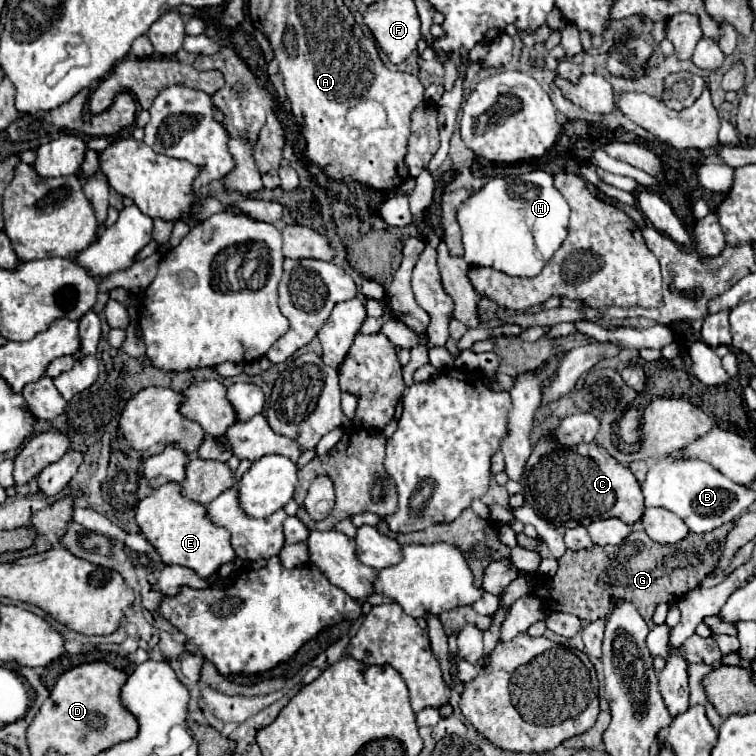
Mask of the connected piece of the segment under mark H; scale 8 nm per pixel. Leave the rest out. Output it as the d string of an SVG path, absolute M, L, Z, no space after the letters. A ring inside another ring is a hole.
M546 171L494 177L458 211L464 259L472 267L490 267L508 275L536 277L566 239L570 207Z

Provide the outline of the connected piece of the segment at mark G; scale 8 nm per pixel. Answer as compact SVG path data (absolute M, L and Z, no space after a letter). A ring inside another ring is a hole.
M730 521L710 533L688 533L674 545L660 545L656 541L650 541L644 531L632 531L620 545L594 545L592 549L578 551L568 549L560 557L560 569L550 583L528 583L526 577L518 577L504 589L502 601L506 607L510 607L524 595L536 595L540 601L544 601L542 605L546 611L562 611L572 613L582 621L596 621L610 615L610 601L612 597L618 597L634 603L638 613L650 621L658 603L682 599L690 589L698 587L702 579L714 571L722 557L726 535L732 527L734 523Z

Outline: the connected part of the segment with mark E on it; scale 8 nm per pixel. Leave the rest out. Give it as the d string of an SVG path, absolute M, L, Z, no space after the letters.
M166 483L144 497L136 507L136 523L144 537L156 547L164 563L176 563L196 571L200 577L210 577L222 565L236 561L236 551L230 541L230 531L214 525L208 509L182 495L180 483Z

